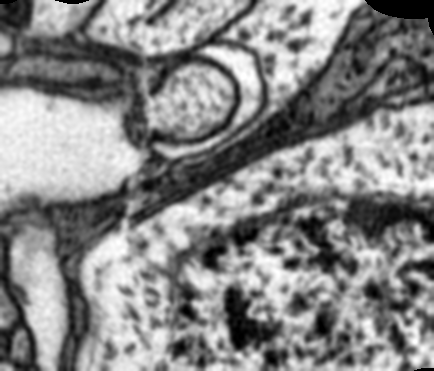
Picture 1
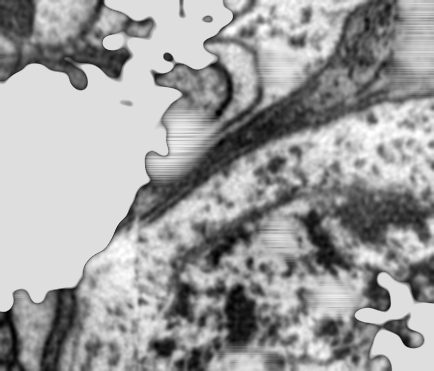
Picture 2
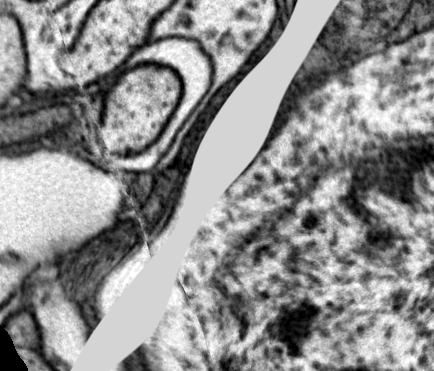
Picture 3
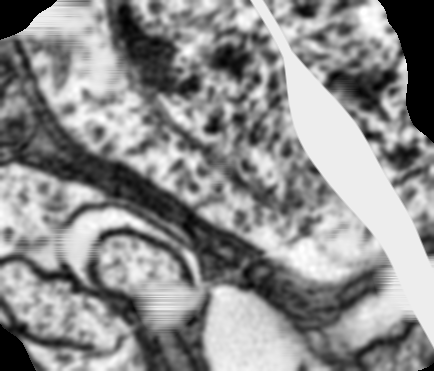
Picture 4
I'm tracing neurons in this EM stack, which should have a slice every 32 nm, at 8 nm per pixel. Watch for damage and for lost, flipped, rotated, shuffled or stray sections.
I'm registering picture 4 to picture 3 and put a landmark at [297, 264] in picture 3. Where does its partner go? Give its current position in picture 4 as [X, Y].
[257, 129]

